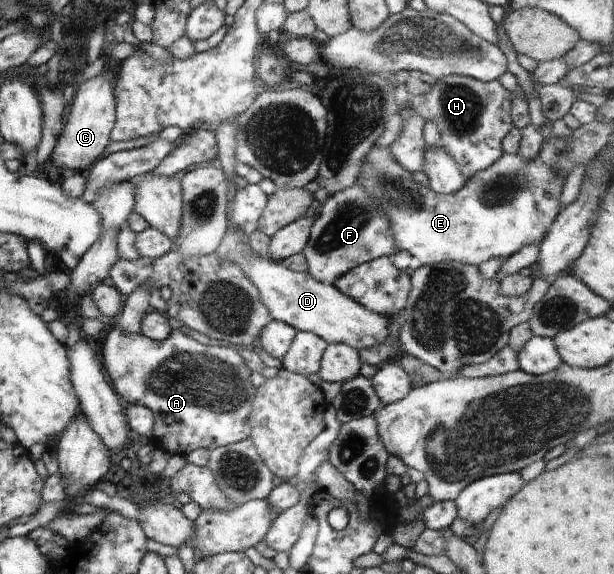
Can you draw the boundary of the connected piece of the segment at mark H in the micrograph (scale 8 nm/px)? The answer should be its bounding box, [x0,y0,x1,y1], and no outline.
[408,74,515,179]

